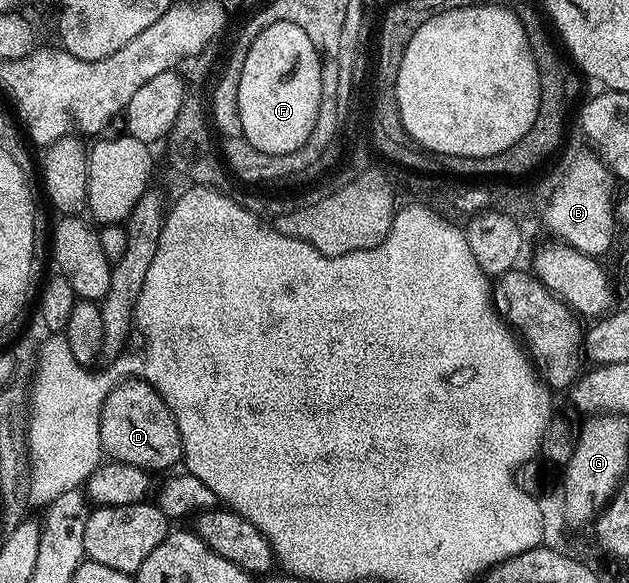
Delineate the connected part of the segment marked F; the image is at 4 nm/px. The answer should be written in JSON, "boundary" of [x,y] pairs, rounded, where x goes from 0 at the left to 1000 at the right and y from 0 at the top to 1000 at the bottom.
{"boundary":[[[439,39],[401,69],[378,153],[383,232],[396,247],[420,262],[467,261],[490,240],[510,170],[512,99],[483,48]]]}

